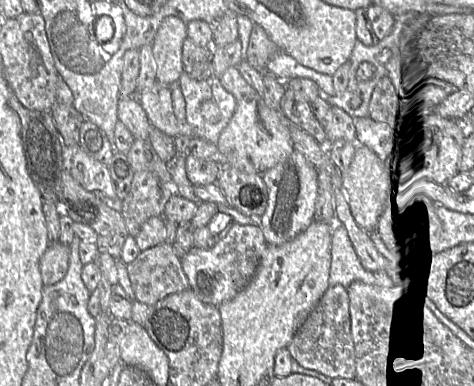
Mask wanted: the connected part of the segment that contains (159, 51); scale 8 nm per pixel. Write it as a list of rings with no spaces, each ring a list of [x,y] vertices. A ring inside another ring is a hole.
[[[176,16],[165,17],[153,39],[156,80],[172,84],[183,73],[182,47],[187,38],[186,23]]]

